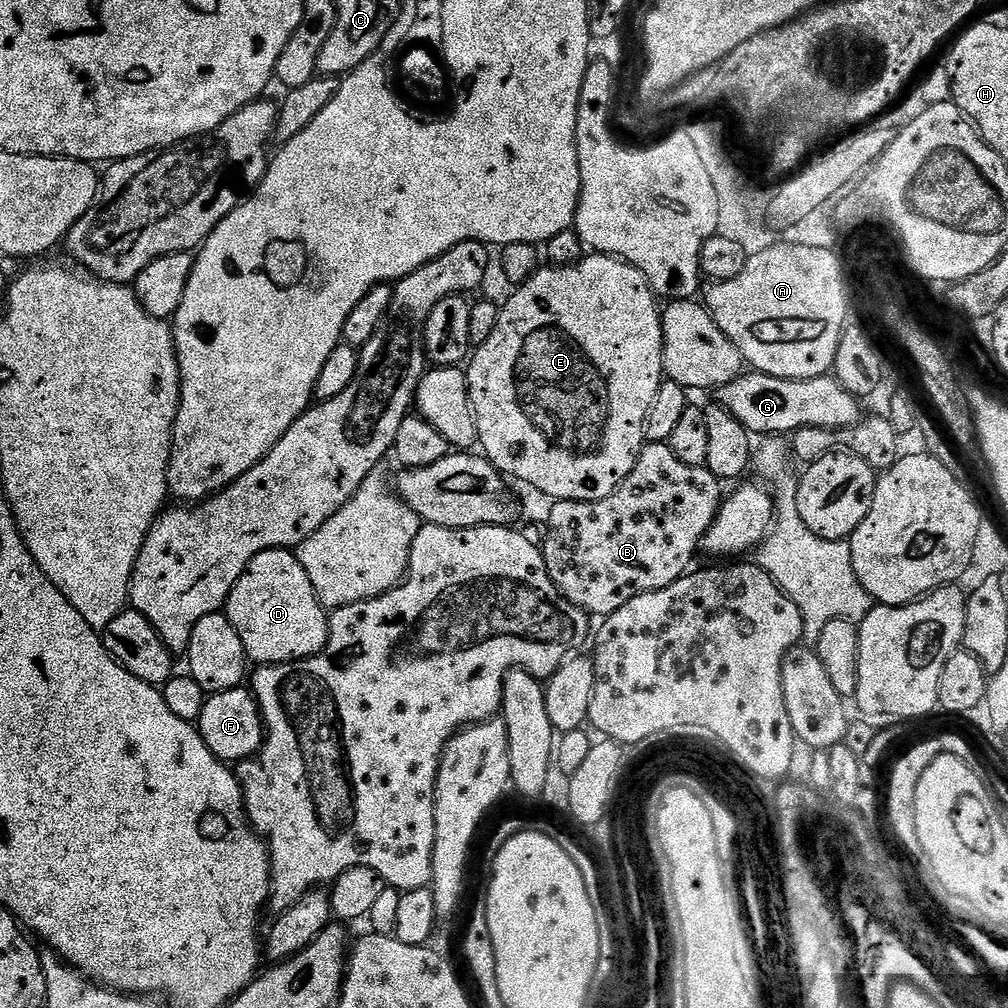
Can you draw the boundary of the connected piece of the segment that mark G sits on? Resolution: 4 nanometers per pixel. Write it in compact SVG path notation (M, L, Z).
M755 370L745 371L734 382L718 390L719 407L724 408L749 433L761 432L761 437L776 438L785 432L791 434L799 428L850 428L860 423L861 401L850 395L831 375L809 380L783 380Z

